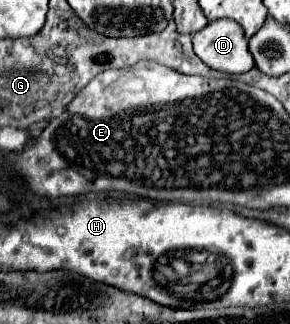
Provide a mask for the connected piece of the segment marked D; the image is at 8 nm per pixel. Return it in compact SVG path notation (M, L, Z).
M231 19L211 21L193 35L195 55L215 71L239 75L255 67L243 29Z

